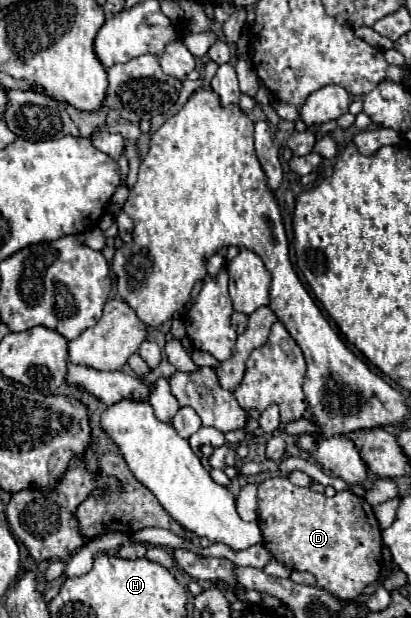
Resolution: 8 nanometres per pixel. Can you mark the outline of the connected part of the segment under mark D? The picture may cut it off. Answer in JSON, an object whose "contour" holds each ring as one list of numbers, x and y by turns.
{"contour":[[268,478,258,488,258,524,264,536,264,546,268,552,280,560,284,566,294,566,296,570,304,570,316,576,318,586,324,586,332,594,344,600,354,600,360,596,368,582,378,578,382,570,382,536,380,524,374,520,372,506,350,490,336,492,332,498,310,488,294,486,288,478]]}

